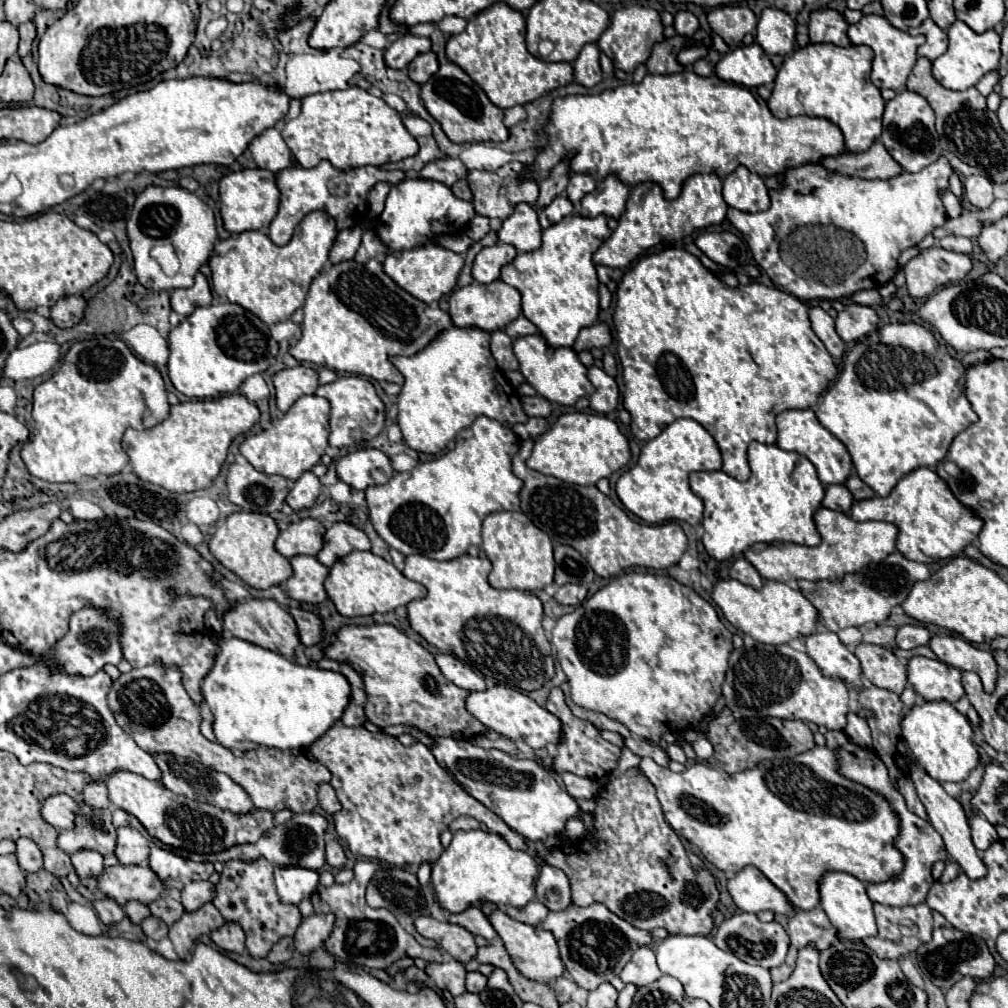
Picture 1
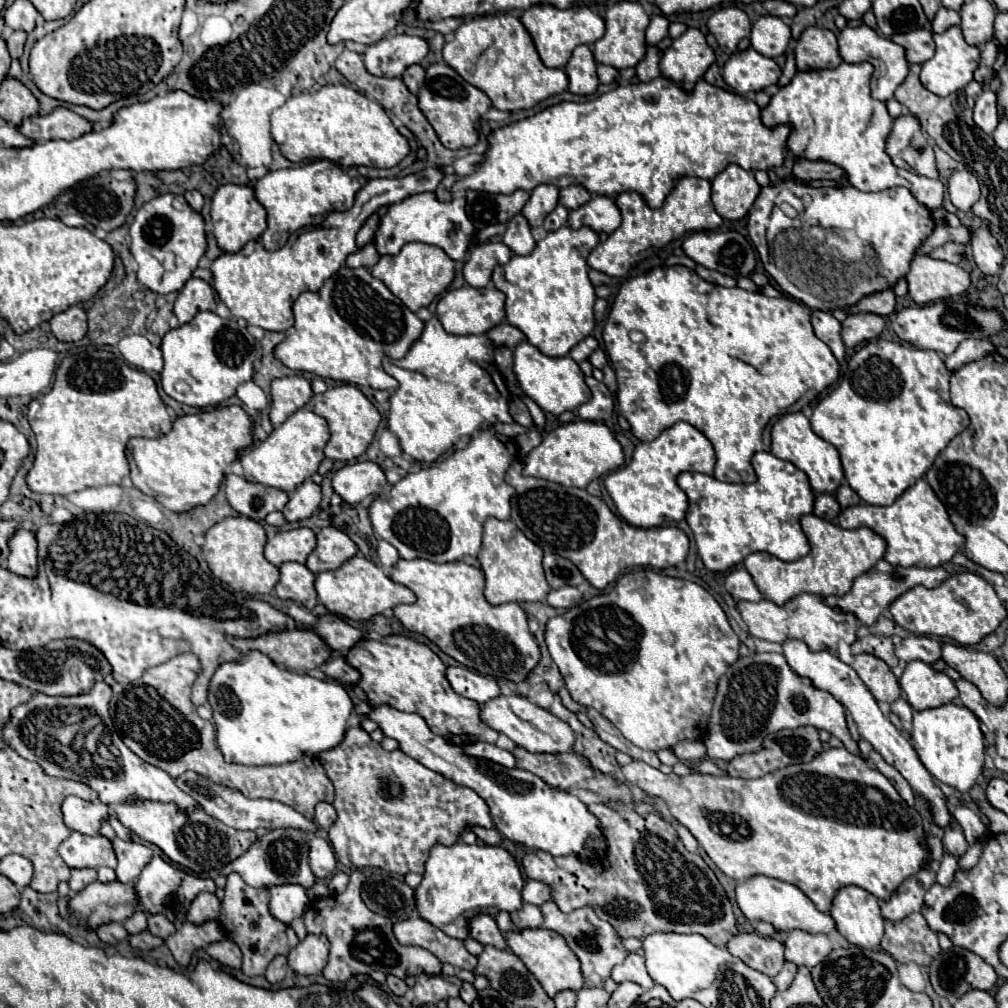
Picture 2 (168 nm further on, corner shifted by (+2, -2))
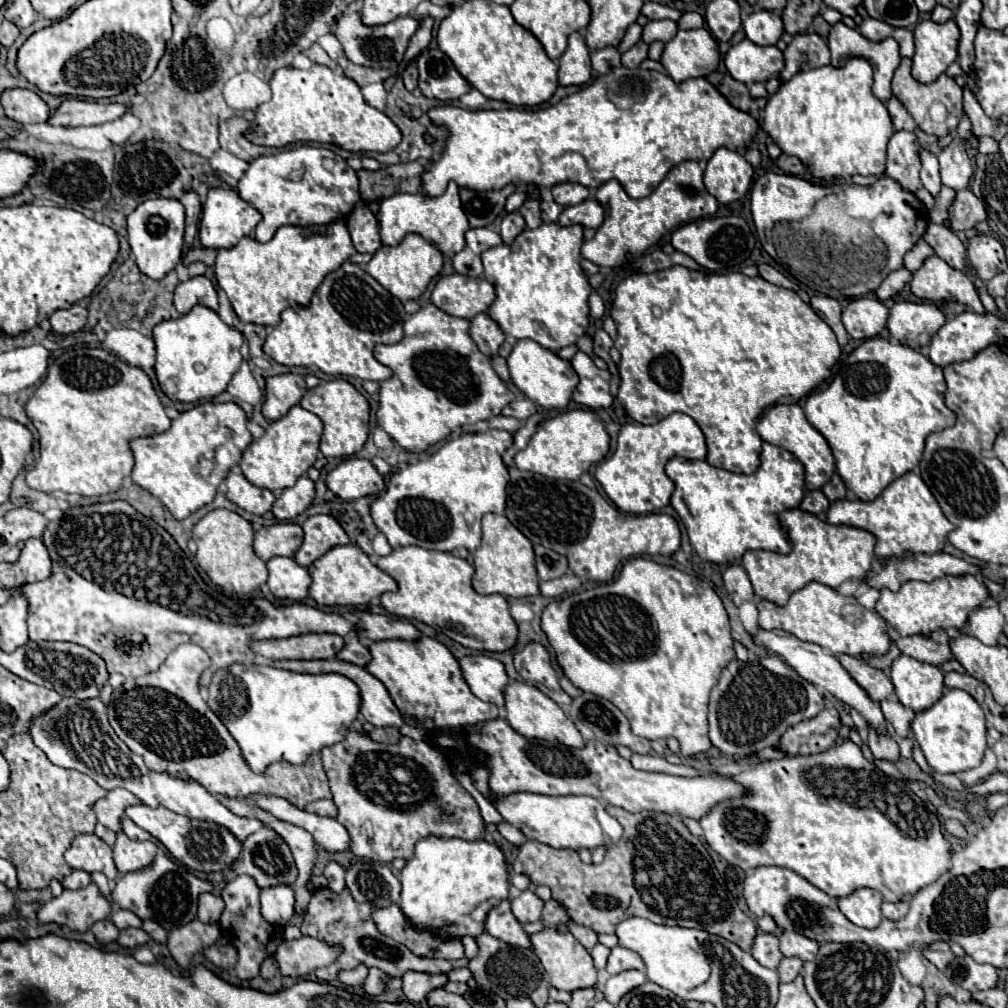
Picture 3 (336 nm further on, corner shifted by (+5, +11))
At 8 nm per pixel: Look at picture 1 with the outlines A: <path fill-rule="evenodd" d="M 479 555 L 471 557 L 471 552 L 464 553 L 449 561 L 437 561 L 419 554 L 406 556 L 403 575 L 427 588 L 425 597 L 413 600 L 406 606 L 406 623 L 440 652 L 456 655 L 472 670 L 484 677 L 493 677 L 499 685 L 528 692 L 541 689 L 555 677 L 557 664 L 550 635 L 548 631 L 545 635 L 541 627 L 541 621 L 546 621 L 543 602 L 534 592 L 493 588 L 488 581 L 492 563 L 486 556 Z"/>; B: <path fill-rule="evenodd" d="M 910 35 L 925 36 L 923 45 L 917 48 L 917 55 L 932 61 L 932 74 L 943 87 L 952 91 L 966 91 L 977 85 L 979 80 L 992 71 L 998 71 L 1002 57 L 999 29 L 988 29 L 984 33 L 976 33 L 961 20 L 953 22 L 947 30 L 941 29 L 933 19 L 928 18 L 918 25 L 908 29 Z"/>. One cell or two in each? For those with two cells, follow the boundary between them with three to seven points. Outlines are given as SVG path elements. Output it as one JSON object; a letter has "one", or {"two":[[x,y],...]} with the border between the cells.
{"A":"one","B":{"two":[[946,30],[948,46],[932,62]]}}

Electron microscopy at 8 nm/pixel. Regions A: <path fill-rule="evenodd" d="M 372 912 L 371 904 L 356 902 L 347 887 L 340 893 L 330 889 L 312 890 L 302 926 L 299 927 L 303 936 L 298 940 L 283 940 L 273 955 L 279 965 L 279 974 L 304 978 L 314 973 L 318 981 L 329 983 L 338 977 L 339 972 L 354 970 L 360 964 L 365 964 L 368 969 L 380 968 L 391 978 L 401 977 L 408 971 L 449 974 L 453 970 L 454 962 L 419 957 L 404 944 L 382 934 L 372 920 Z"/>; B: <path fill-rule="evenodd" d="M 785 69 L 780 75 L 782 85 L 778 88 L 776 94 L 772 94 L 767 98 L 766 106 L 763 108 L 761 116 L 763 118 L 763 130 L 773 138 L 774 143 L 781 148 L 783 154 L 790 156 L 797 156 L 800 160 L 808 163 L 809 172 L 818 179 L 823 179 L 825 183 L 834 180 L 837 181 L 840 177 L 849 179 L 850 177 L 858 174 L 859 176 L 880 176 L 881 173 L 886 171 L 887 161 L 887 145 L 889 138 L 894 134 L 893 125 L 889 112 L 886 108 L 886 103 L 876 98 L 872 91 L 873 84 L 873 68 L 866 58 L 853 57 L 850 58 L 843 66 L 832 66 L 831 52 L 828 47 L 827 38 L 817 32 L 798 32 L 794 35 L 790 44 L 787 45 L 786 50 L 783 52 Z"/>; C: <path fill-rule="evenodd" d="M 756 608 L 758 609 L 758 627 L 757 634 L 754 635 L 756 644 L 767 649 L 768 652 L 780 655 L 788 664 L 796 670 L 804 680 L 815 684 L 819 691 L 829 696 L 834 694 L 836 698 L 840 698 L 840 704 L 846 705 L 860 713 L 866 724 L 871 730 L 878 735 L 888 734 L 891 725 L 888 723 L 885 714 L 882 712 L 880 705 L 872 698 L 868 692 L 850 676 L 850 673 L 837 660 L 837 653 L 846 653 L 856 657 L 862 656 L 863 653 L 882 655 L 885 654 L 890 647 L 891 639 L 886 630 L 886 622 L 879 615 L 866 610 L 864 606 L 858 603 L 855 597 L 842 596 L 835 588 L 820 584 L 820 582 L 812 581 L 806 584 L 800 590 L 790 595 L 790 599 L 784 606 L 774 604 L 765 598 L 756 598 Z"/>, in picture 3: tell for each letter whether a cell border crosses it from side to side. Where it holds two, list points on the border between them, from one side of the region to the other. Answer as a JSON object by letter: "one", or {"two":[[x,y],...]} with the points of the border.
{"A":{"two":[[303,935],[337,942],[342,947],[333,962],[318,967],[313,972]]},"B":{"two":[[829,64],[798,71],[782,83]]},"C":{"two":[[759,628],[772,629],[777,627],[785,629],[803,641],[817,643],[835,656]]}}

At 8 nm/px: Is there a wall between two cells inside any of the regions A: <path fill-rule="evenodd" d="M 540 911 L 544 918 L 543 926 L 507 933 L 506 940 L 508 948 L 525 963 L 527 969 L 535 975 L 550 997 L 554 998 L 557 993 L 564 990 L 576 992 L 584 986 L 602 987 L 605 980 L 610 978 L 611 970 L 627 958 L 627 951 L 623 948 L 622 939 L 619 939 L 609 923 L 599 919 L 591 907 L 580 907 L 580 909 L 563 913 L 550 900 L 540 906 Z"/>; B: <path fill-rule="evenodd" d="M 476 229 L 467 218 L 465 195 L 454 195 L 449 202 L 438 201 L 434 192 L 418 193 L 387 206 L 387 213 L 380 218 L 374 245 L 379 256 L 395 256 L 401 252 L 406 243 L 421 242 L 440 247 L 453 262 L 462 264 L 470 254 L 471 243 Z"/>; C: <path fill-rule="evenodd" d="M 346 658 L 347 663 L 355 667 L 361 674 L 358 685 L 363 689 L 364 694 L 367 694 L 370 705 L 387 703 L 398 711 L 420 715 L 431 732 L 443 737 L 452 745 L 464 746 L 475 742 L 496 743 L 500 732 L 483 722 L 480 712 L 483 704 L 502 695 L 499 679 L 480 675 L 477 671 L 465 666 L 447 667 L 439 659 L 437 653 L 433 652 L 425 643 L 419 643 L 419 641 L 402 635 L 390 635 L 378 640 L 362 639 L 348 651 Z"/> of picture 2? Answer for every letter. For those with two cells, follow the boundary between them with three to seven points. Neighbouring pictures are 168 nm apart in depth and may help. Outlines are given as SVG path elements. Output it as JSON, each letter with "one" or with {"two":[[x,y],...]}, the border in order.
{"A":{"two":[[541,926],[555,930],[567,943],[571,952],[579,961],[584,985]]},"B":"one","C":{"two":[[448,667],[445,676],[450,686],[458,694],[474,700],[481,706]]}}

